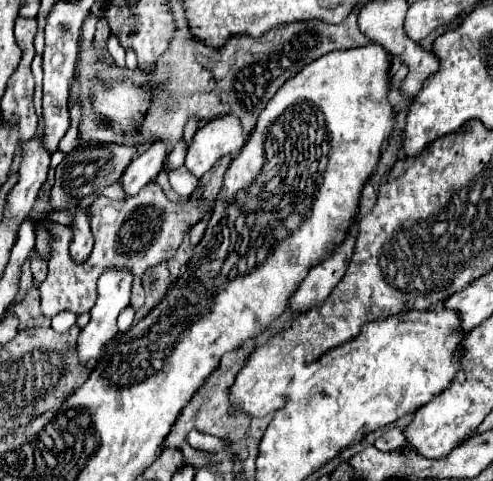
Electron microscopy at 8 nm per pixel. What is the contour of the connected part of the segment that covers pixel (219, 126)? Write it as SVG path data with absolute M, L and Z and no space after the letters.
M235 115L211 119L195 133L187 149L185 167L195 177L203 177L223 155L237 155L243 143L243 129Z

